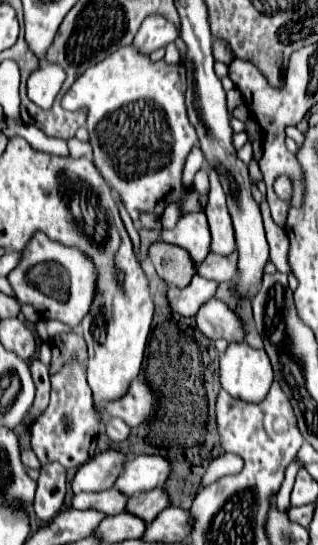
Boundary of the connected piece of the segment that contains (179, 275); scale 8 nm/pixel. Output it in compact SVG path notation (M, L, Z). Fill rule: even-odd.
M162 240L150 244L148 258L152 260L158 276L170 286L184 288L184 284L188 284L194 276L194 262L188 260L188 252L184 252L184 248L176 248L174 244L166 244Z

